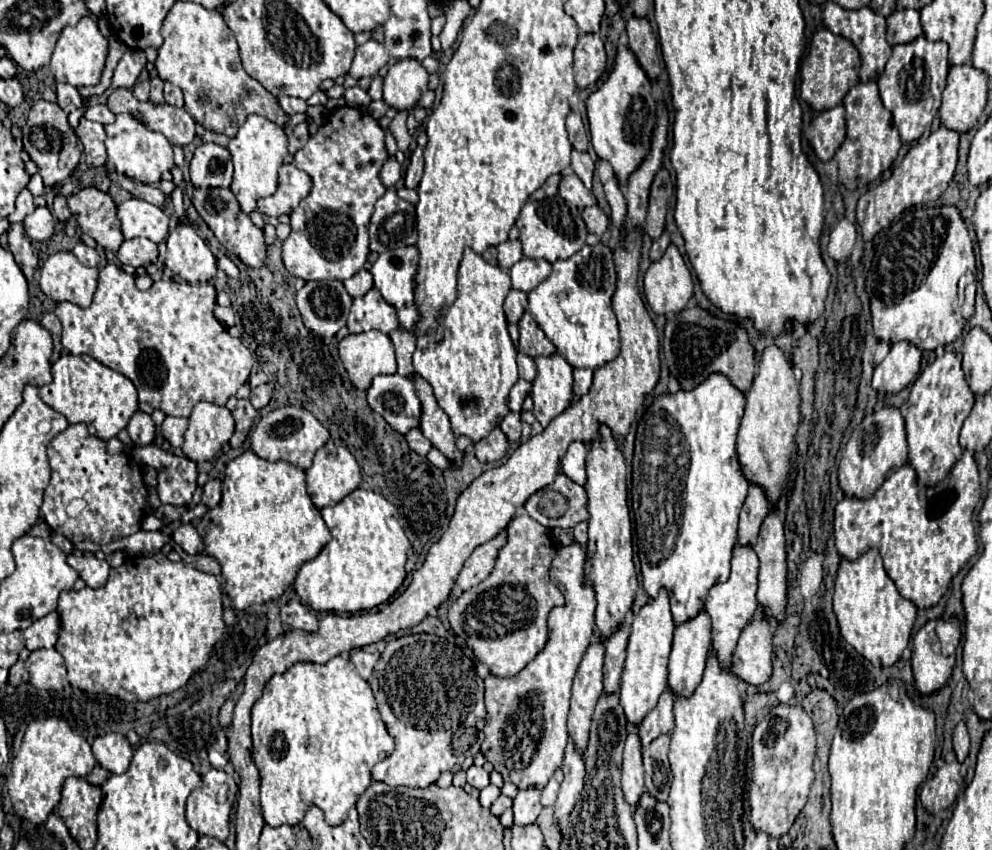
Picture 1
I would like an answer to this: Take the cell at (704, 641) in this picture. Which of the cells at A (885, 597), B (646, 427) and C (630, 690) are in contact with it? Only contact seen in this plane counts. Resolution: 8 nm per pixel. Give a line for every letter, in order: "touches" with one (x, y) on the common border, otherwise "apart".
A: apart
B: touches (690, 617)
C: touches (669, 656)

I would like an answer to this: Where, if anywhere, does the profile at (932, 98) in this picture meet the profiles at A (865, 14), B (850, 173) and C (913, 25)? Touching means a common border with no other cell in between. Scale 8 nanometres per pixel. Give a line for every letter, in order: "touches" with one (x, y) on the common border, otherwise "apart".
A: touches (885, 64)
B: touches (888, 112)
C: touches (908, 41)

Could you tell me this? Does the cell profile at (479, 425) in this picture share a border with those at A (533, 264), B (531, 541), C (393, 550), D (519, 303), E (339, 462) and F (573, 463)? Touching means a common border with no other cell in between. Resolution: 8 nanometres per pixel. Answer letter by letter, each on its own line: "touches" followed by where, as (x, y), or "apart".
A: touches (510, 279)
B: apart
C: apart
D: touches (503, 308)
E: apart
F: apart

